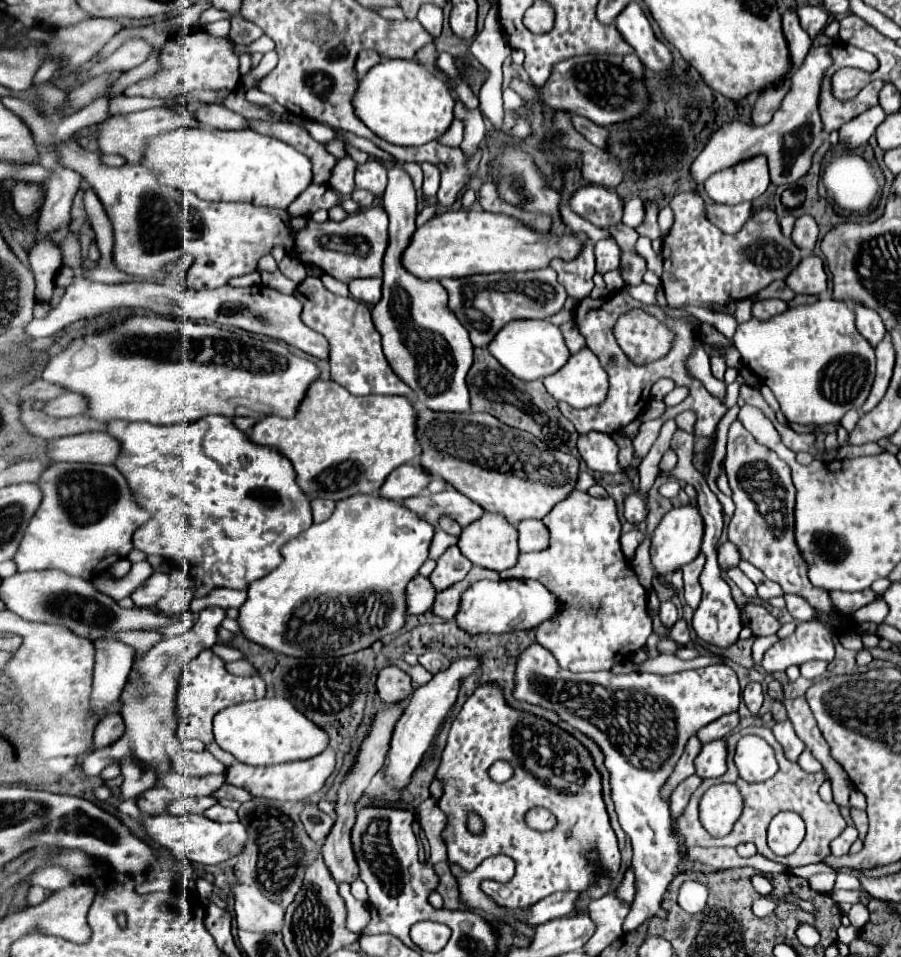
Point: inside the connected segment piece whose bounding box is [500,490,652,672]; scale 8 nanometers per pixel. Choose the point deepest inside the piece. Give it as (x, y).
(604, 619)

